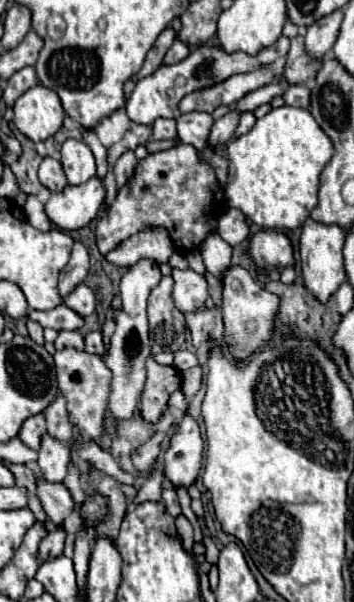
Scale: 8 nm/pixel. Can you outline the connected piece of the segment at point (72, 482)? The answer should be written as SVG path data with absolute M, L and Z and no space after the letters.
M72 461L68 465L68 475L64 479L64 485L70 491L76 507L80 507L86 501L86 495L84 495L84 489L82 489L82 477L80 477L80 473L78 473L78 469L76 469L76 465Z

